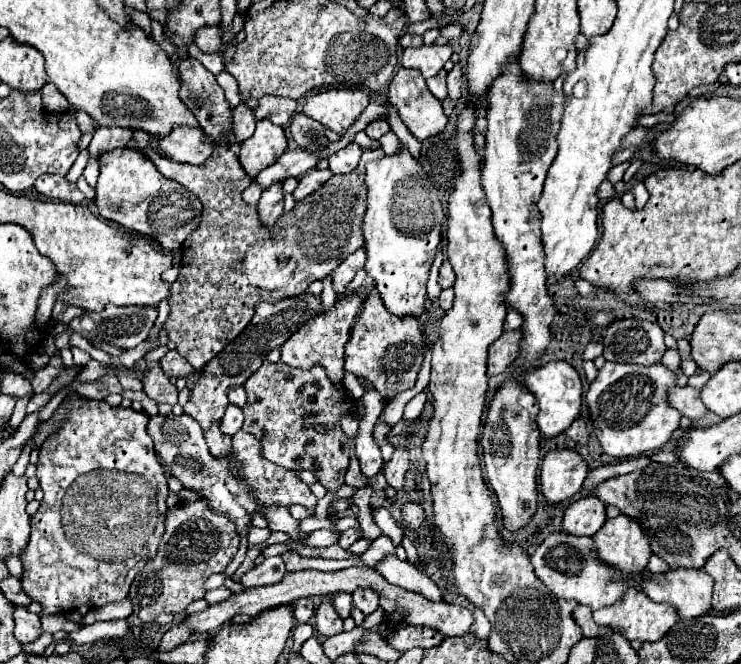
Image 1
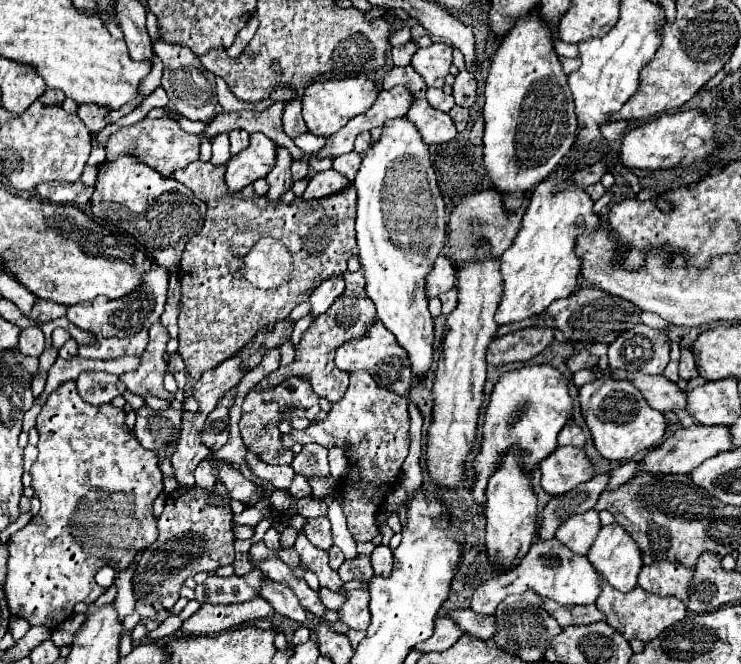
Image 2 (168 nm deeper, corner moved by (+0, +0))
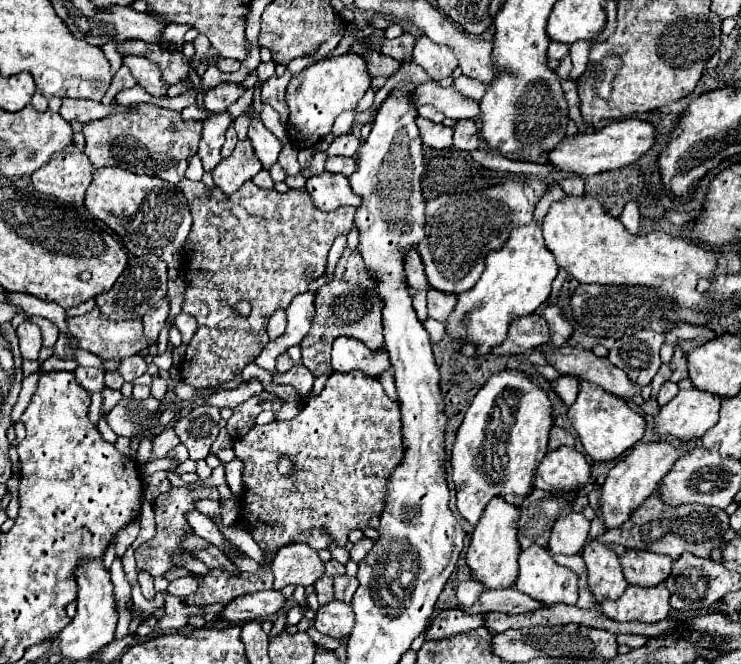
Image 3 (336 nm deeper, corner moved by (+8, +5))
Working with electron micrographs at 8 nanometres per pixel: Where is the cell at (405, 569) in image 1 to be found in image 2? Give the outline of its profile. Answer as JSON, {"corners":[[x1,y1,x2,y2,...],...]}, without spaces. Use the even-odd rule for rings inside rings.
{"corners":[[378,545,372,551,372,569,378,577,388,577,392,573,392,551,388,545]]}

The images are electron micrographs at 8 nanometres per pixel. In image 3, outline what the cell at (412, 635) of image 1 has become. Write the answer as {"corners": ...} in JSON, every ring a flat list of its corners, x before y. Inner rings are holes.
{"corners":[[454,608,454,610,444,610,440,612,432,626,426,630,426,638,450,638,452,634,460,634,460,632,468,632,474,628,484,626,484,614,464,614,462,610]]}

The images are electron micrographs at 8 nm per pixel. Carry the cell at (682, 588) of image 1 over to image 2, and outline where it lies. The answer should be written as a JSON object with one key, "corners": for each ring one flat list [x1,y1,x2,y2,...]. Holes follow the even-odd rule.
{"corners":[[654,561,652,565,642,567,638,585,648,591,674,591,674,593,654,593,654,595,674,595,688,603,688,589,690,589,690,579,694,571,680,565,680,563,668,563,668,561]]}

